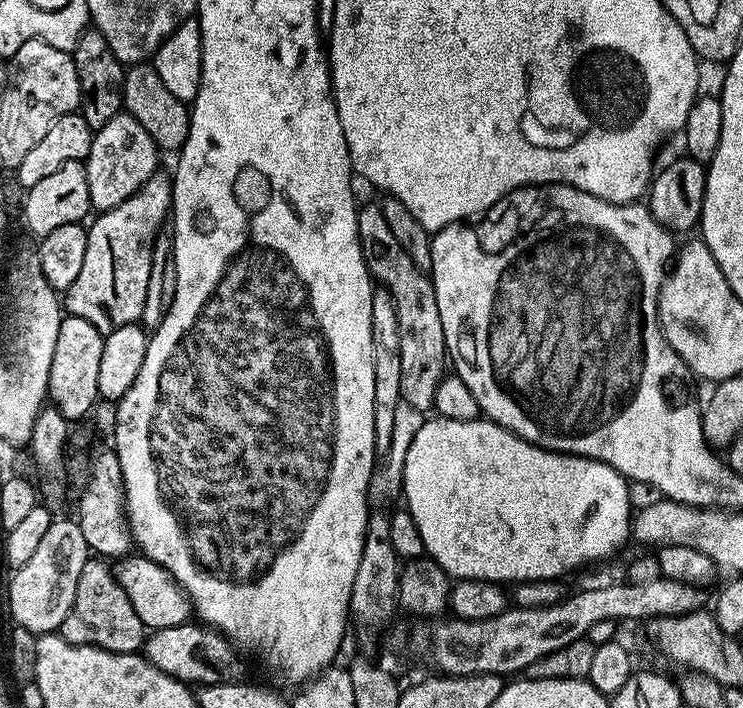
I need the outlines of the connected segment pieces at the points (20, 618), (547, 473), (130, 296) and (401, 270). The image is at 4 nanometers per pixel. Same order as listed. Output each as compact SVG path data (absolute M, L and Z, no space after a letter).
M53 519L50 530L46 530L42 543L36 553L26 561L26 566L15 569L11 573L12 581L8 584L8 608L19 627L33 634L52 634L62 626L66 614L70 614L70 606L74 606L74 590L78 590L78 578L82 574L82 566L90 559L90 550L86 546L86 538L82 538L82 530L75 519Z
M443 418L425 419L423 426L418 430L412 440L407 441L406 458L404 467L404 490L402 493L406 511L418 522L418 530L422 533L425 553L435 560L439 568L443 568L449 577L456 580L495 580L505 582L519 582L521 580L555 580L564 578L567 572L580 568L583 564L592 564L595 560L604 560L612 556L624 543L629 543L630 529L634 509L628 497L629 481L620 475L608 464L601 460L591 460L585 456L567 456L565 452L552 452L549 448L539 448L537 444L531 444L516 436L513 432L507 432L502 426L493 424L487 418L471 420L470 422L458 422Z
M158 170L142 187L136 195L130 197L126 202L114 206L109 212L101 212L87 225L88 241L86 242L86 254L83 258L82 270L77 278L62 296L62 308L67 315L86 318L97 328L101 334L107 334L113 328L135 324L146 312L144 306L144 295L146 286L150 282L150 266L152 265L152 249L158 243L156 231L165 227L166 217L172 207L172 176Z
M368 204L356 213L358 238L368 275L392 296L398 310L400 357L402 358L402 400L425 414L436 406L438 386L446 375L446 349L442 334L442 314L438 314L438 298L434 294L431 275L411 261L410 255L398 244L382 214L380 204Z

